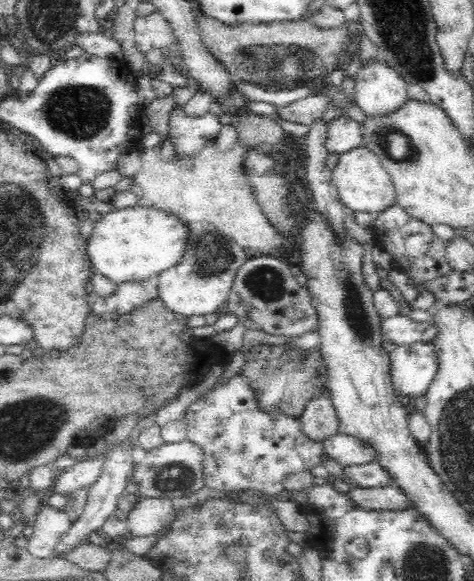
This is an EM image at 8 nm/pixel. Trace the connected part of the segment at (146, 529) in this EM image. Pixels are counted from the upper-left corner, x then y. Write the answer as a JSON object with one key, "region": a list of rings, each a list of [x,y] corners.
{"region":[[[139,498],[126,518],[128,536],[149,536],[161,532],[173,519],[171,500]]]}

